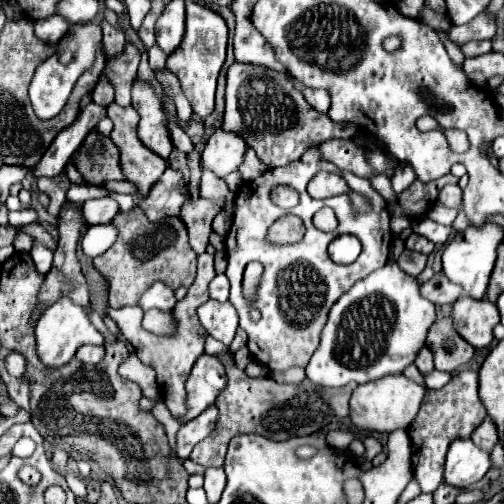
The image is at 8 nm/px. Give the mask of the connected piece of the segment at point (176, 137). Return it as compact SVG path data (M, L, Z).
M168 124L168 128L170 128L170 132L172 132L172 140L174 140L174 146L176 146L176 150L180 150L180 152L184 152L184 154L190 154L190 152L194 152L194 144L190 142L188 134L186 134L186 132L184 132L180 126Z

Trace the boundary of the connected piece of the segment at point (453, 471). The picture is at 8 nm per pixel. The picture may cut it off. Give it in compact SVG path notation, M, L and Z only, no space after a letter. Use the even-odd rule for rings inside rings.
M456 438L446 454L444 480L446 484L456 488L468 488L470 484L482 480L490 466L490 452L476 448L476 444L470 438Z

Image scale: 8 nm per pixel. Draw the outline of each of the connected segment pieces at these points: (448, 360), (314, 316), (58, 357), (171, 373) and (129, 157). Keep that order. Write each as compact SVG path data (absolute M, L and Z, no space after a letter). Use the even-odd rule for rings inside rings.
M452 314L438 318L426 336L426 346L434 354L434 366L440 372L456 372L460 366L468 364L474 356L474 348L456 332L452 324Z
M318 148L306 150L300 156L300 160L292 162L286 168L266 170L258 180L244 184L244 188L238 190L236 214L232 220L232 228L226 236L226 254L228 254L226 276L232 286L230 302L238 310L240 326L248 334L250 354L254 354L254 358L260 364L264 364L270 372L284 372L294 366L306 368L308 360L312 358L314 350L320 344L320 334L328 320L328 312L330 312L332 304L344 292L348 292L358 280L364 280L368 274L372 274L374 270L378 270L386 264L388 252L390 252L390 242L392 242L392 232L390 232L390 214L386 208L386 200L370 186L368 178L360 178L352 172L338 170L334 164L330 164L328 160L324 160L320 156ZM320 170L336 172L336 174L344 176L350 190L360 192L368 200L370 210L356 212L352 208L350 196L346 196L346 194L326 198L326 200L310 198L306 192L306 182L310 182L310 178ZM278 186L294 188L300 194L298 206L294 206L290 212L284 212L282 208L278 208L270 198L272 190ZM322 206L330 206L336 212L338 228L334 232L322 232L312 224L312 216ZM284 214L296 214L302 218L302 222L306 226L306 234L300 242L274 244L266 238L268 228L278 220L278 216L284 216ZM384 230L386 230L386 238L384 238ZM344 232L358 236L358 240L362 242L362 254L358 256L356 262L352 262L348 266L338 266L328 258L328 244L332 242L332 238L336 238ZM250 260L258 260L264 264L264 274L256 288L254 302L248 302L248 298L244 296L244 288L242 288L242 272ZM250 308L258 308L262 312L262 318L258 322L250 322L250 318L248 318Z
M72 282L64 284L62 296L56 304L52 304L48 310L44 310L44 314L38 318L36 322L36 346L38 346L38 356L46 366L58 368L60 364L66 364L68 358L74 356L74 352L82 346L82 344L102 344L104 338L102 334L94 328L94 324L90 322L90 312L94 310L94 304L88 302L86 306L76 306L70 298L70 292L74 290Z
M208 252L198 256L198 276L194 280L194 284L188 288L188 294L174 306L174 320L178 324L178 332L174 336L156 336L150 334L142 328L140 320L142 320L142 310L138 306L124 306L118 310L108 310L108 316L112 320L116 320L118 328L122 330L124 338L134 346L136 356L142 360L142 364L152 366L156 370L158 376L158 388L164 396L164 404L168 406L168 410L172 412L172 416L182 416L186 412L186 390L184 390L184 382L194 366L194 362L204 354L204 338L198 334L198 316L196 316L196 308L204 302L210 300L208 296L208 284L210 280L216 276L214 272L214 256L210 256Z
M114 102L114 104L110 104L110 106L106 108L106 114L108 114L108 118L114 122L114 130L112 130L110 138L112 138L112 140L116 142L116 146L120 148L122 170L124 170L126 178L138 186L140 196L146 196L148 190L150 190L150 186L164 174L164 170L166 170L166 160L160 158L158 154L154 154L150 148L146 148L146 146L140 142L140 138L138 138L140 114L138 114L138 110L136 110L134 106L126 106L126 108L124 108L124 106L118 106L118 104Z

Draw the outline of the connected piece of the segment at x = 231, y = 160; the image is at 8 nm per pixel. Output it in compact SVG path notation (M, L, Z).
M216 130L206 142L200 166L214 172L218 178L226 178L230 172L242 166L244 154L246 142L240 140L240 136L236 136L234 132Z

